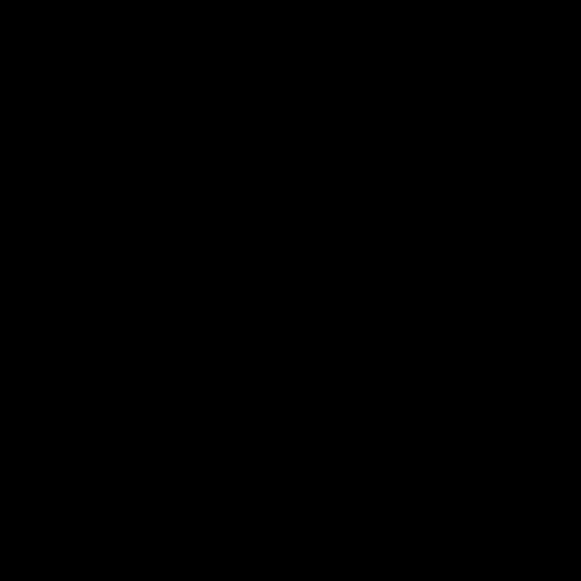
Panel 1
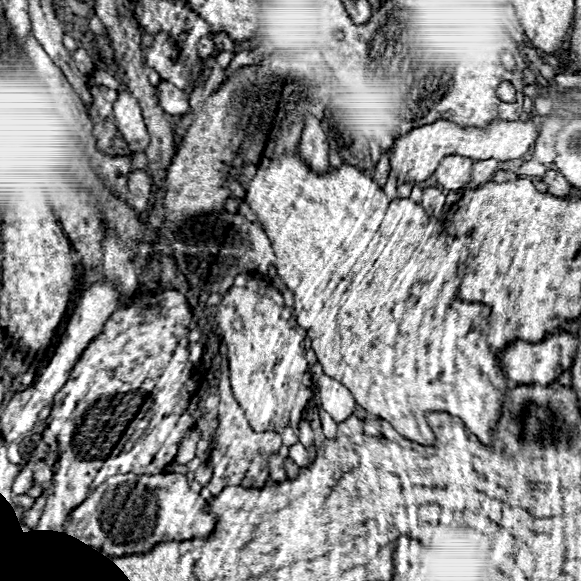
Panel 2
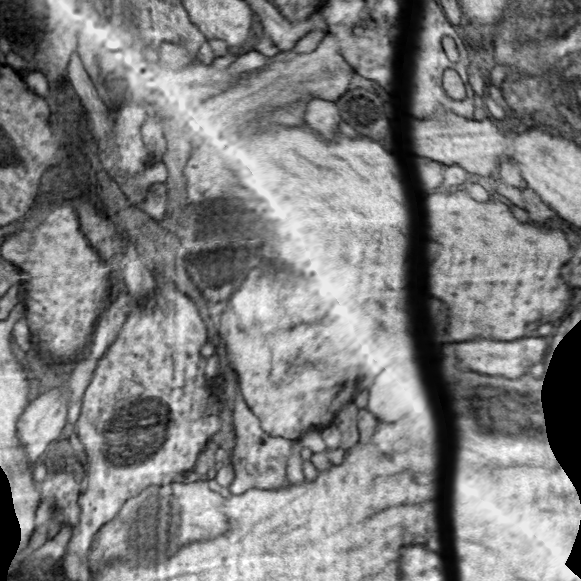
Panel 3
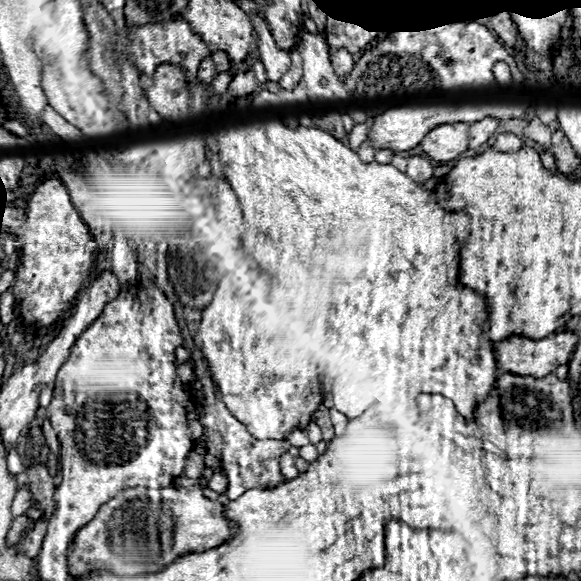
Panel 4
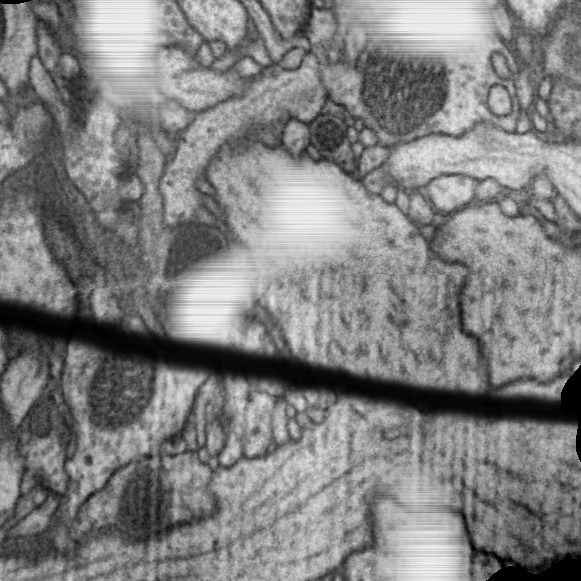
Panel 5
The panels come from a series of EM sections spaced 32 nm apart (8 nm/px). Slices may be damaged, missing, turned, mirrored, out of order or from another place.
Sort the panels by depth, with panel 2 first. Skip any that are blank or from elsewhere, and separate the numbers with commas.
2, 4, 3, 5

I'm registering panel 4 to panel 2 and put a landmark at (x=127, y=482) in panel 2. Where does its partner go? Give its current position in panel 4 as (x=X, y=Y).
(x=136, y=497)

